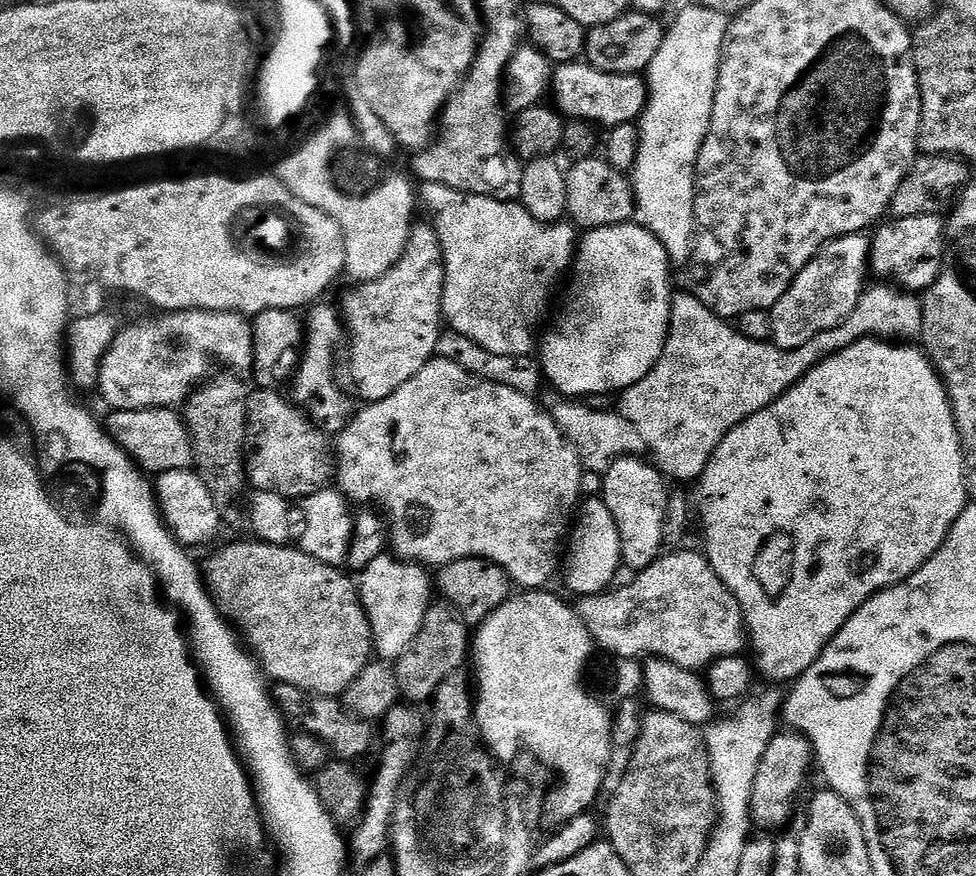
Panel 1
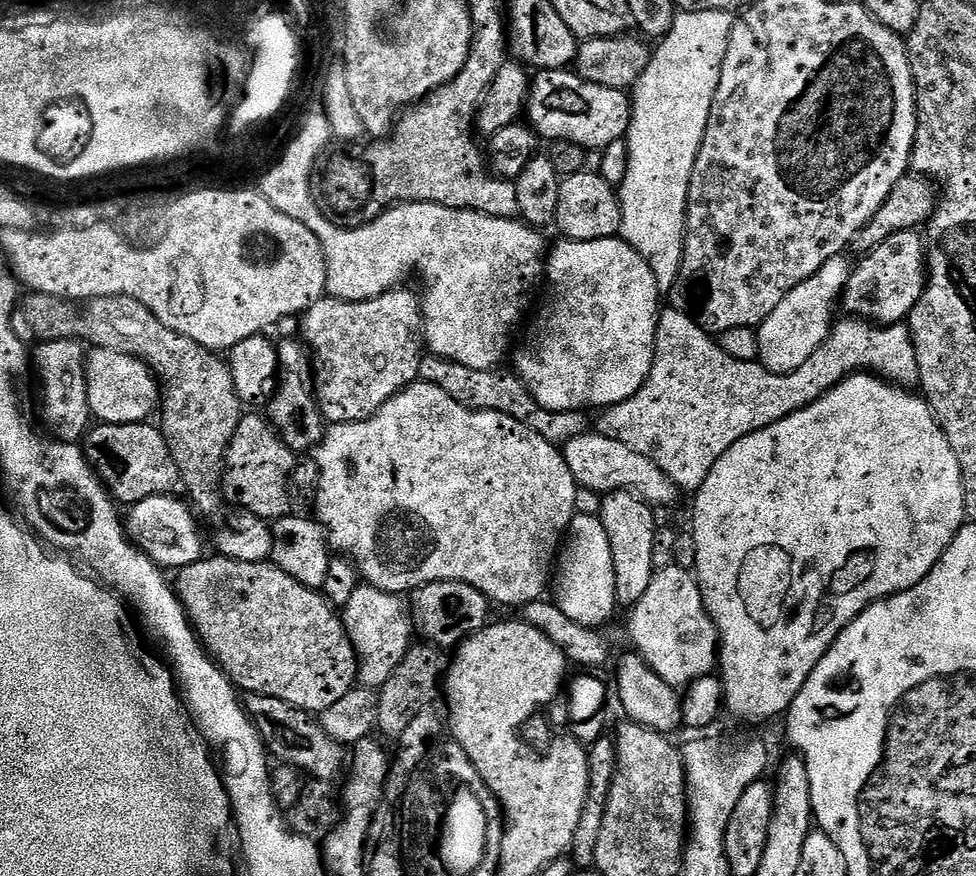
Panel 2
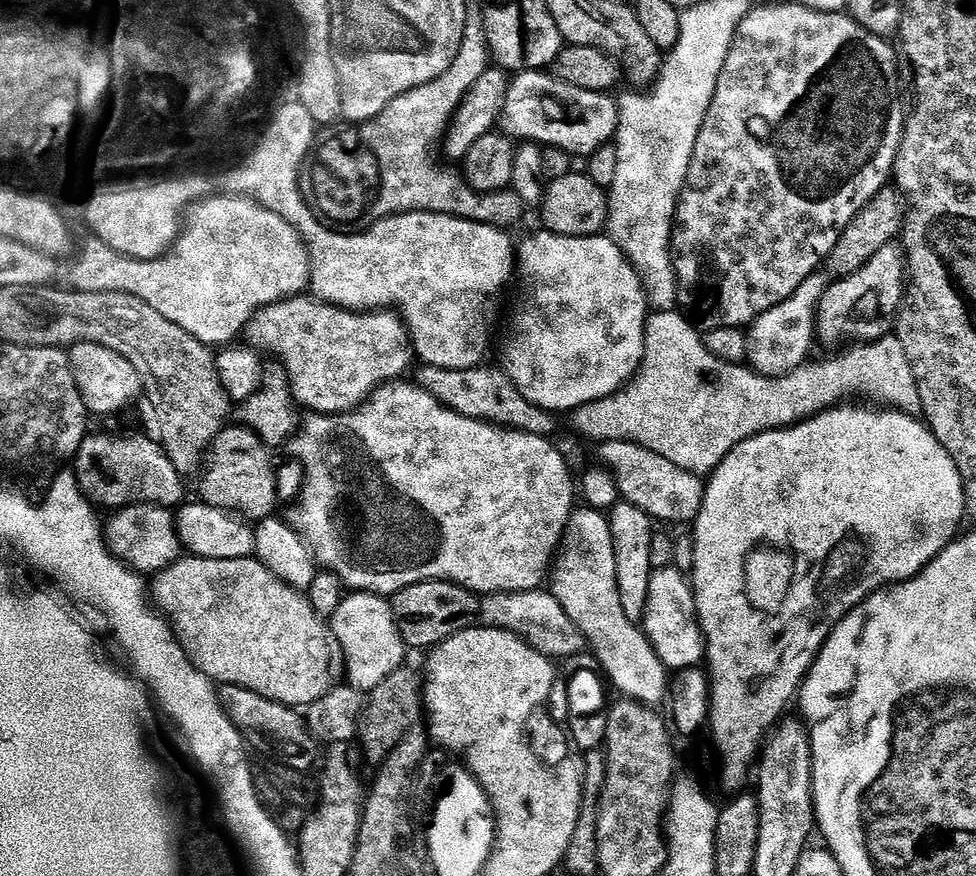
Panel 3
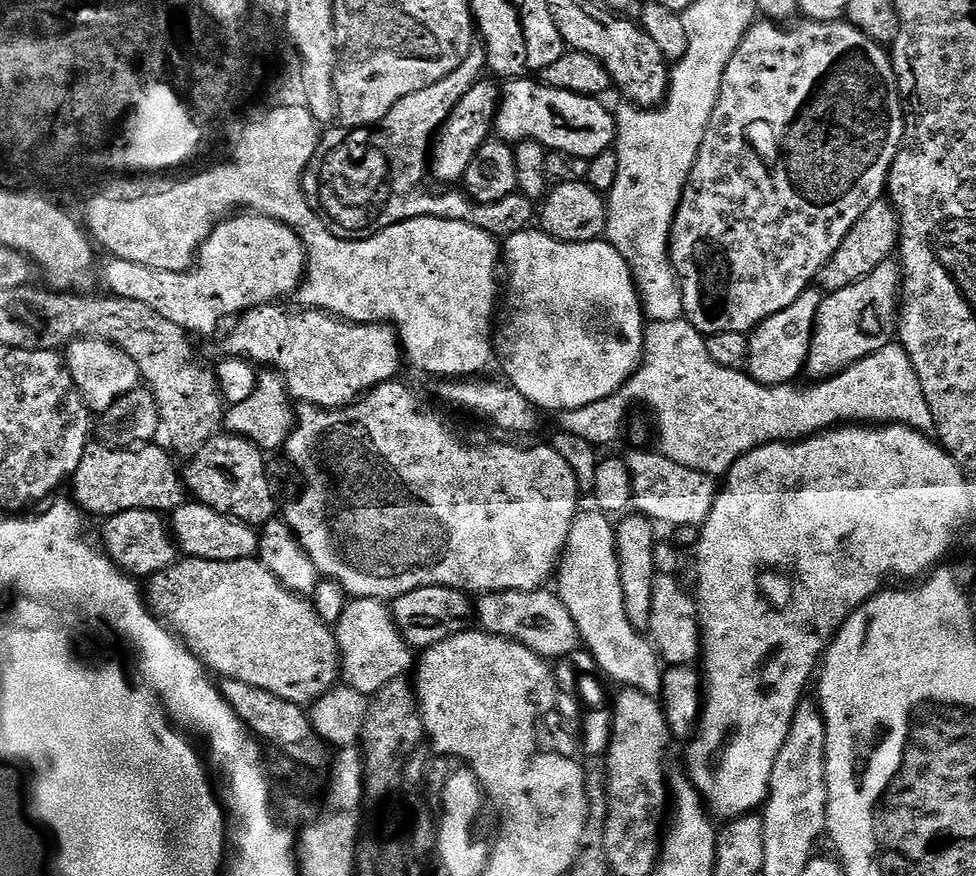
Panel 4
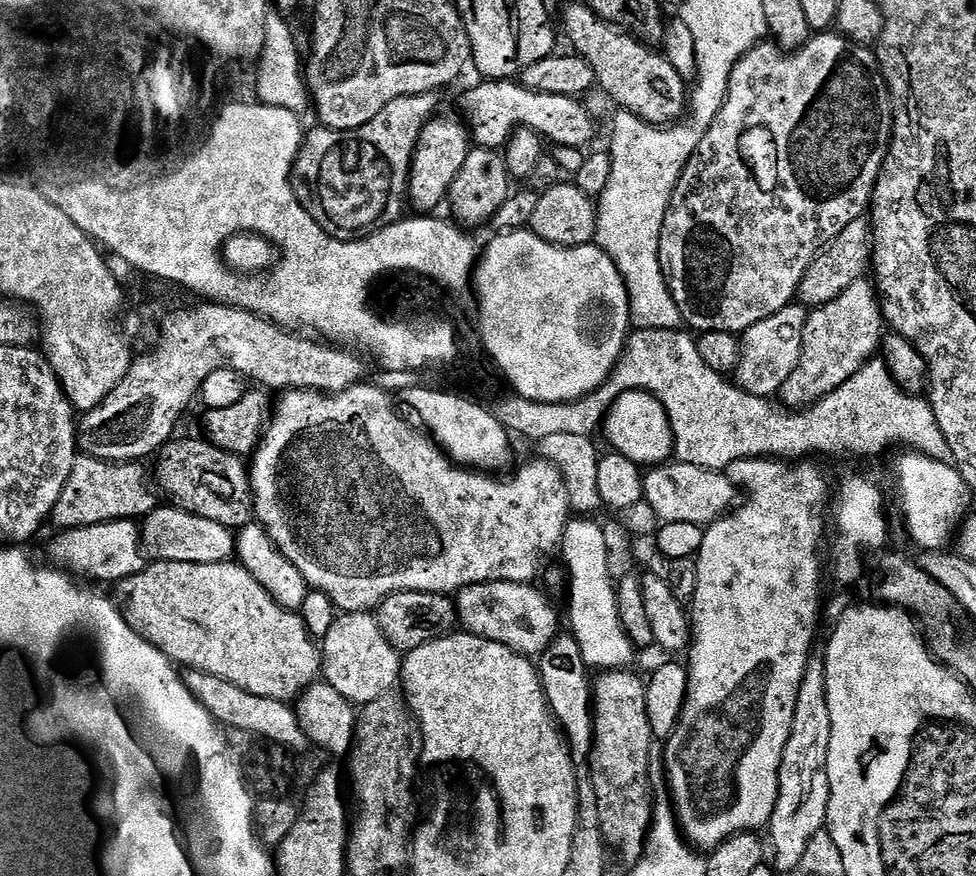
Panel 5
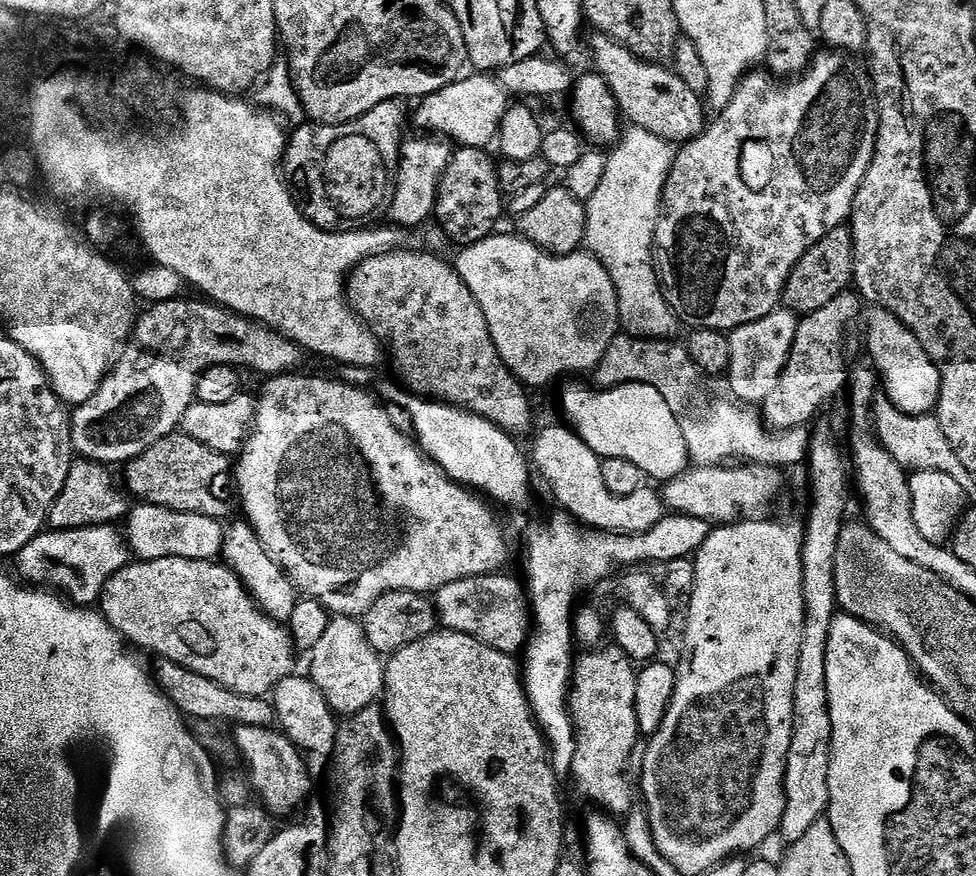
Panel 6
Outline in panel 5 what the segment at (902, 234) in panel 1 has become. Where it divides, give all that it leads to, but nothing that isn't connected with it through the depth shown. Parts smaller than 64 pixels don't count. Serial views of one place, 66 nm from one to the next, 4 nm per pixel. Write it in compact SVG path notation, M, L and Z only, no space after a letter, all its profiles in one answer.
M867 279L854 282L838 298L811 309L802 334L802 354L798 358L798 366L794 366L794 374L790 374L781 386L779 403L789 410L817 404L881 351L885 335L886 321L880 310L880 297Z

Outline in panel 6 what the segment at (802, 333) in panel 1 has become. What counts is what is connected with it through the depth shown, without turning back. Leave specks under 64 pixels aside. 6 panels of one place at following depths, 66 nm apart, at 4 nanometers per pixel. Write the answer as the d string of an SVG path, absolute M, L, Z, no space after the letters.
M777 310L758 318L740 328L733 328L730 342L730 366L726 373L726 381L732 387L731 395L737 401L749 406L759 405L774 390L778 378L786 366L788 356L794 346L794 338L800 321L795 312Z

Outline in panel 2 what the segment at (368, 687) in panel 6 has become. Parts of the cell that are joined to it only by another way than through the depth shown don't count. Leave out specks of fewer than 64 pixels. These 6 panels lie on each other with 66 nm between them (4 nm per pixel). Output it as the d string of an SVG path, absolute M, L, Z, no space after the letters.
M360 584L342 608L344 628L348 631L348 637L356 651L359 683L373 690L379 689L402 662L400 652L408 652L404 648L404 640L410 644L414 640L411 619L404 624L409 618L405 607L403 610L401 600L392 595L396 594L371 584Z

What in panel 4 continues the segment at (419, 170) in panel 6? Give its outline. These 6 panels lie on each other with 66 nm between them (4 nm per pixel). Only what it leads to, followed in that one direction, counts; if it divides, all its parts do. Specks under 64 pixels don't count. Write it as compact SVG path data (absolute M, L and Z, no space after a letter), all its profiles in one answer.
M477 79L476 85L466 90L458 106L454 106L452 113L444 119L440 131L433 139L430 149L430 176L433 181L436 179L438 183L444 184L440 186L456 186L463 181L470 162L493 131L502 92L498 84L496 88L497 81L492 80Z

